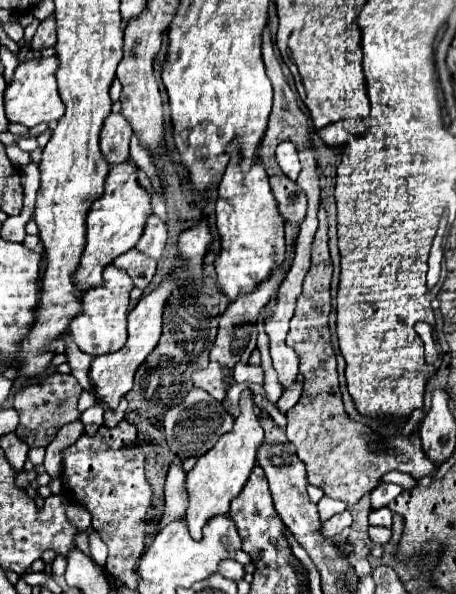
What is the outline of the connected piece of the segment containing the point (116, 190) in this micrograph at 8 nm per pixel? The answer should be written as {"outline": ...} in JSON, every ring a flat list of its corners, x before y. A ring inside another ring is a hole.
{"outline":[[131,163,113,165,105,179,105,191,101,199,97,199,87,213,87,245,73,279,77,295,85,293,85,289,101,285,103,269,111,265,115,257,135,247,135,243,141,237,141,231,145,229,145,219,149,213,151,213,151,197,139,185,137,169]]}

